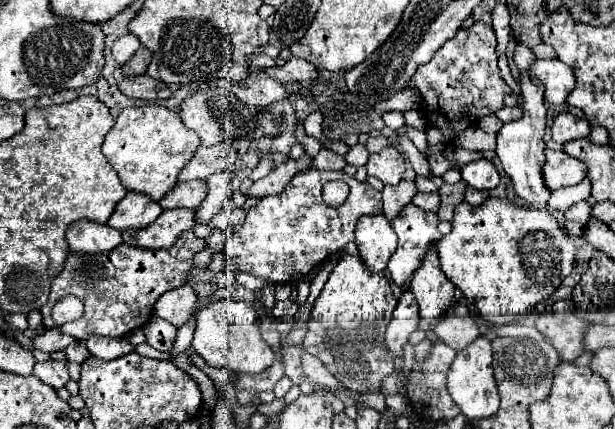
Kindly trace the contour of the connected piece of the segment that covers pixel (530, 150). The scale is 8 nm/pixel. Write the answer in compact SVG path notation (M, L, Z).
M523 70L517 78L517 84L521 88L521 118L507 122L501 126L501 130L497 132L497 156L503 164L503 170L507 176L511 176L513 184L515 184L515 192L519 198L523 198L525 202L529 202L531 206L537 208L545 208L547 200L549 200L549 190L545 188L543 180L541 180L541 168L545 166L545 142L543 142L543 132L545 132L545 122L547 122L547 108L545 108L545 88L537 86L529 74L529 70Z

